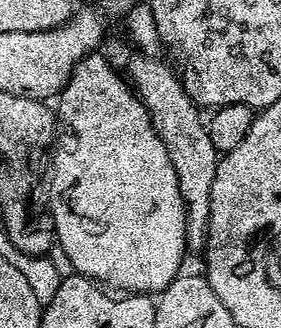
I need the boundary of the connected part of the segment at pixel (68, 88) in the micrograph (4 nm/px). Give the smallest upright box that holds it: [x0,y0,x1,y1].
[50,51,188,295]

